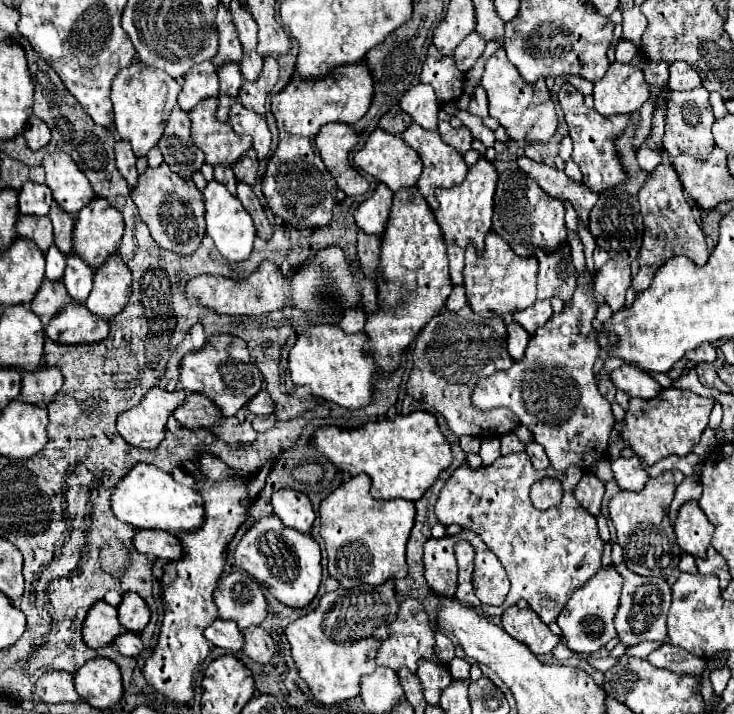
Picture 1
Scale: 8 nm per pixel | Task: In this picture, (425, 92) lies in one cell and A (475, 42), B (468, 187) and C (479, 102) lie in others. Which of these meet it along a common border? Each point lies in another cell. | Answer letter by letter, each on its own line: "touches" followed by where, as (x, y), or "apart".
A: apart
B: apart
C: apart

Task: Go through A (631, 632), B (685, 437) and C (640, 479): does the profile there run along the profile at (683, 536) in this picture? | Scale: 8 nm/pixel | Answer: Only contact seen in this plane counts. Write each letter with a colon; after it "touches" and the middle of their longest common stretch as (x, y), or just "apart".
A: apart
B: apart
C: apart

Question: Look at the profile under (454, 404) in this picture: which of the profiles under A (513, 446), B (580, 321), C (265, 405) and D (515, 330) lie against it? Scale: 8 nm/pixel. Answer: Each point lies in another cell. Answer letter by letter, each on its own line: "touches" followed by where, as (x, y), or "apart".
A: touches (506, 434)
B: touches (495, 407)
C: apart
D: touches (506, 342)

